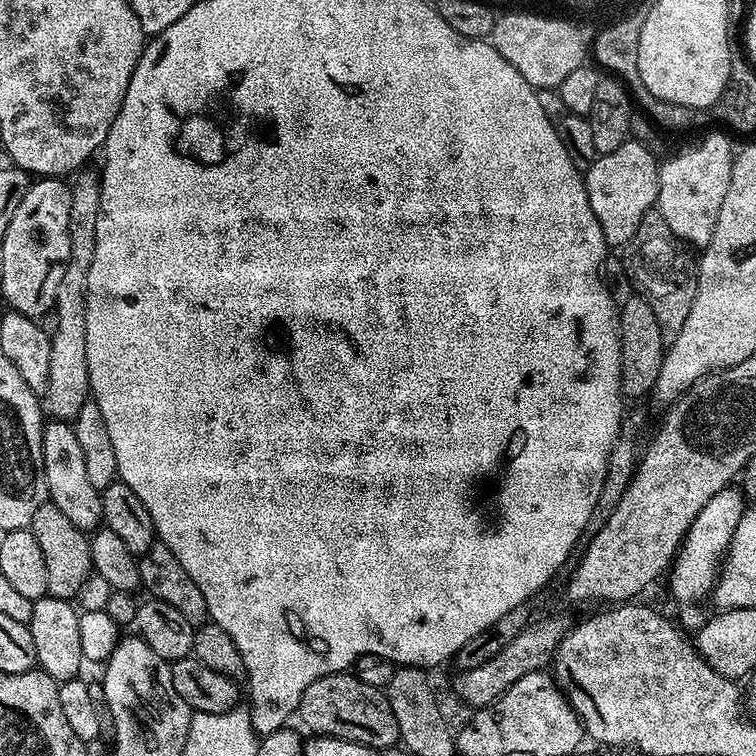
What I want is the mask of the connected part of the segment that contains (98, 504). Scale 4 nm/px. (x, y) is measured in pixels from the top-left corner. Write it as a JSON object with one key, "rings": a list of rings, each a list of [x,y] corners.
{"rings":[[[49,419],[42,434],[42,462],[46,470],[46,486],[50,503],[58,506],[74,526],[91,534],[101,527],[104,519],[104,507],[100,497],[101,489],[93,486],[82,458],[82,446],[78,443],[75,427],[67,420]]]}

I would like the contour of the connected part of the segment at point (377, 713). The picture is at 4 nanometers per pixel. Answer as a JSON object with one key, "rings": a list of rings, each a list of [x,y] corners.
{"rings":[[[347,671],[310,682],[300,699],[299,716],[301,722],[309,728],[309,733],[365,744],[367,748],[383,750],[393,747],[400,739],[398,722],[395,721],[394,711],[385,693],[374,686],[366,686],[366,682]]]}

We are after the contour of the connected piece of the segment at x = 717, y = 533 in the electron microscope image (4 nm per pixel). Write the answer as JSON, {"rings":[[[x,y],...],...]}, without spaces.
{"rings":[[[729,486],[710,498],[710,502],[695,516],[694,522],[688,528],[668,574],[670,592],[678,606],[678,616],[681,620],[679,623],[685,629],[698,630],[707,621],[708,614],[704,612],[701,601],[707,597],[709,599],[715,591],[723,559],[747,509],[748,500],[745,493],[739,487]]]}

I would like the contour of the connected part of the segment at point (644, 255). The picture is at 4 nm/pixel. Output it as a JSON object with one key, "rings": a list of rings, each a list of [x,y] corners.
{"rings":[[[653,210],[642,218],[634,238],[626,246],[626,252],[627,272],[635,287],[652,304],[662,334],[665,338],[682,334],[696,297],[698,260],[693,249],[679,240],[670,226],[666,226],[666,218],[658,210]]]}

